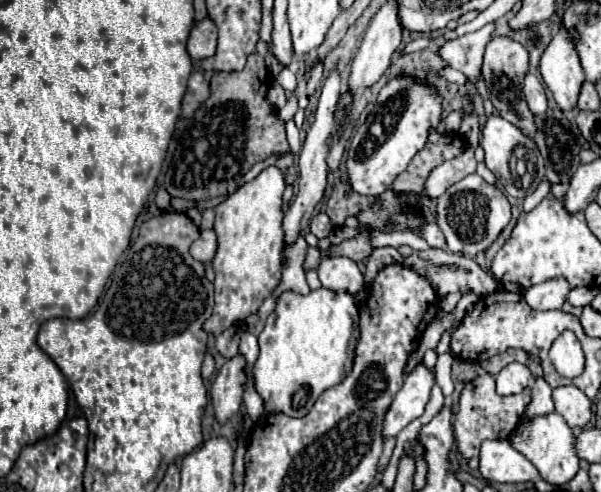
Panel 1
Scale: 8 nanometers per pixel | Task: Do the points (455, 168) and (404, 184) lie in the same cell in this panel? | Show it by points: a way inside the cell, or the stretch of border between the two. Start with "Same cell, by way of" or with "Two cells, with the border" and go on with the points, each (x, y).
Two cells, with the border (424, 193), (423, 188), (425, 188), (427, 176), (430, 176), (430, 173), (438, 165), (458, 157), (467, 148)

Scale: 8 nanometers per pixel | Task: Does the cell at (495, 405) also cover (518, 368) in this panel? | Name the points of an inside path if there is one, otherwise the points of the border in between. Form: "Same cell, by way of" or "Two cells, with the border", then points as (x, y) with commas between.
Two cells, with the border (495, 377), (496, 393), (498, 393), (498, 395), (501, 396), (515, 395), (516, 393), (521, 393), (524, 389), (526, 389), (526, 387), (530, 387)

